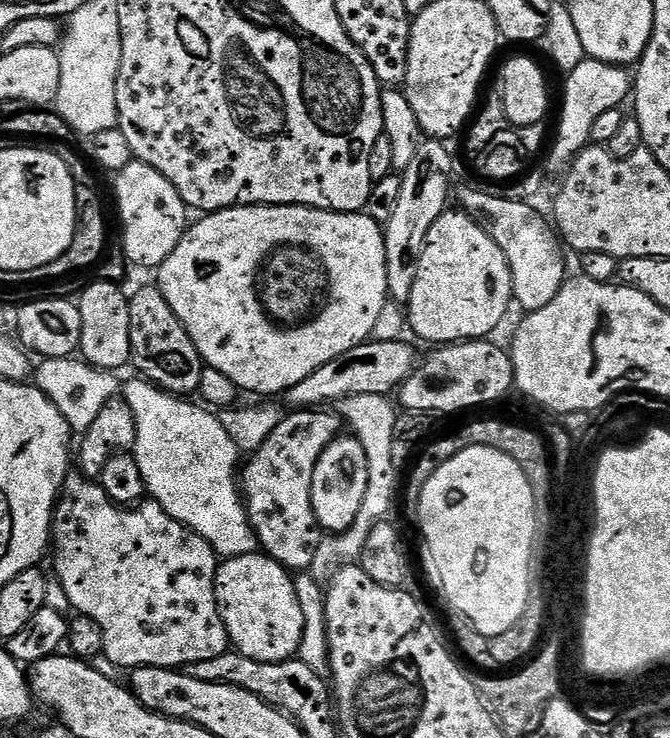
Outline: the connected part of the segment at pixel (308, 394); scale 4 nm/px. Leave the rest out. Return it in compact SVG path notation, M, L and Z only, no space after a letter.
M401 338L382 342L372 340L366 344L360 344L354 350L342 354L342 358L334 358L334 362L326 362L310 378L302 378L298 386L294 386L286 394L286 400L292 403L296 410L312 410L317 406L324 406L329 402L344 400L354 394L378 394L388 396L395 393L403 384L404 379L416 368L418 355L407 344L407 339Z

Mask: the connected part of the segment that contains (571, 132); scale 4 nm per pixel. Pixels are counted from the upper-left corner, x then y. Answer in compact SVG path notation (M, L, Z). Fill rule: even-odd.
M586 58L578 66L574 66L574 70L567 73L564 84L564 105L560 108L560 125L556 128L556 141L552 144L552 164L559 170L567 169L568 165L589 147L590 129L593 128L594 122L602 114L606 114L606 110L614 110L623 105L623 100L629 99L630 93L634 88L634 76L627 67L619 64L607 64L601 60Z

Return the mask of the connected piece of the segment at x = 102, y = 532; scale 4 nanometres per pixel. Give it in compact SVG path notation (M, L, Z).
M70 474L64 479L64 487L58 497L58 503L52 518L51 547L56 548L55 579L60 581L62 590L66 590L69 605L79 615L94 618L98 626L102 626L102 642L104 643L103 659L115 664L117 669L131 670L134 668L174 668L183 669L198 662L206 662L210 658L218 658L223 652L229 651L226 626L220 617L218 602L216 601L216 569L218 557L207 542L197 532L191 532L184 524L179 524L155 500L148 498L131 507L121 508L108 497L106 490L101 488L95 479L83 474Z

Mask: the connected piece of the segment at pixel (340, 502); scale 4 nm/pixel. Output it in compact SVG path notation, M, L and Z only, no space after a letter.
M341 434L326 446L326 450L322 450L318 466L314 466L312 509L325 533L339 534L354 526L354 518L358 518L358 509L366 495L367 477L366 450L362 450L355 436Z

